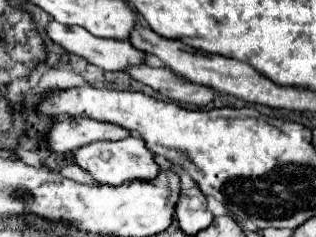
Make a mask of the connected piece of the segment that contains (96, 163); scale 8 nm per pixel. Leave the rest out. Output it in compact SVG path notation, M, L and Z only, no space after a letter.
M126 137L120 141L94 141L76 149L72 153L72 159L78 167L90 173L100 185L112 185L112 187L118 187L126 181L152 181L160 173L152 153L148 151L146 143L140 137Z

